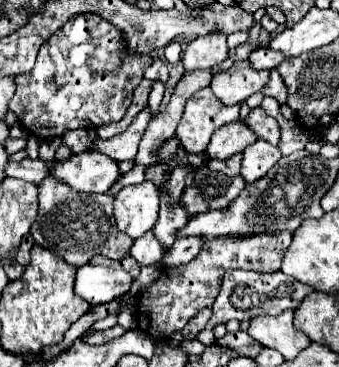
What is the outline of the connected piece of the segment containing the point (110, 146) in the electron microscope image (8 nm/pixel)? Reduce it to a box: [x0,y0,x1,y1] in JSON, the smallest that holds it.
[89,108,151,160]

